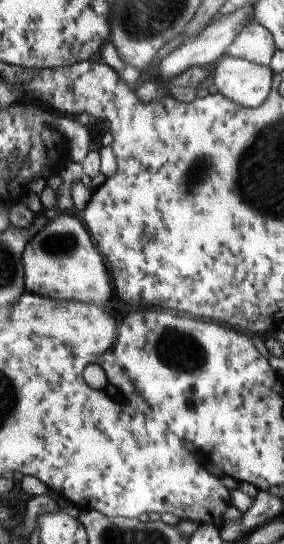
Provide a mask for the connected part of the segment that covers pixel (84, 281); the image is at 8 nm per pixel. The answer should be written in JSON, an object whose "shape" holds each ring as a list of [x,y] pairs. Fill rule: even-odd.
{"shape":[[[60,215],[50,220],[32,239],[25,251],[28,289],[36,295],[64,301],[86,301],[104,305],[110,297],[110,277],[88,231],[78,217]]]}

